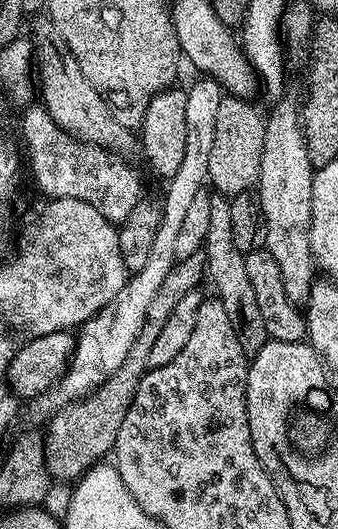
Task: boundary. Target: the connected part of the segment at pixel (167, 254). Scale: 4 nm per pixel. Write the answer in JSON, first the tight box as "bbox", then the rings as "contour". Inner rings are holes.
{"bbox":[36,78,224,414],"contour":[[[198,78],[194,85],[186,88],[186,101],[184,102],[184,114],[188,118],[188,138],[184,141],[184,158],[172,174],[165,181],[166,197],[160,200],[160,215],[158,217],[158,229],[154,231],[152,246],[144,266],[140,266],[138,273],[127,279],[124,287],[116,293],[111,300],[104,305],[96,315],[77,329],[74,342],[74,353],[70,356],[70,363],[66,373],[60,377],[58,383],[49,392],[37,397],[36,404],[39,404],[47,414],[54,414],[67,405],[82,400],[91,392],[97,390],[102,383],[121,367],[133,342],[138,338],[142,330],[142,324],[147,321],[147,308],[150,306],[154,296],[157,294],[165,275],[168,274],[176,263],[176,237],[180,230],[180,221],[184,218],[184,210],[188,210],[192,198],[203,187],[208,177],[208,150],[212,150],[213,135],[216,134],[216,110],[220,107],[224,95],[224,89],[216,80],[209,78]]]}

